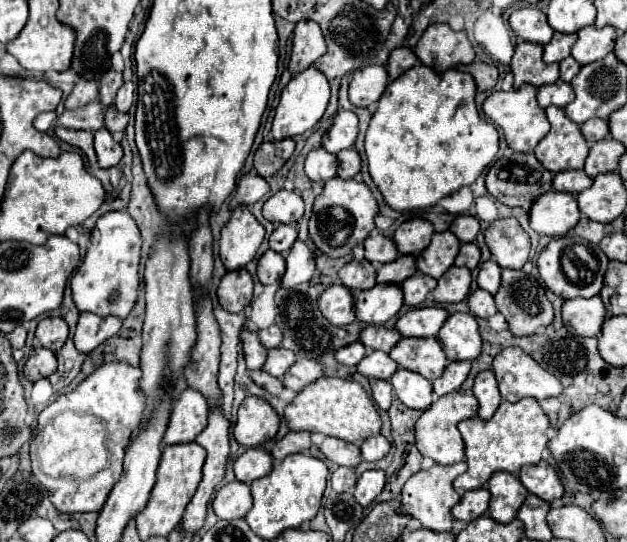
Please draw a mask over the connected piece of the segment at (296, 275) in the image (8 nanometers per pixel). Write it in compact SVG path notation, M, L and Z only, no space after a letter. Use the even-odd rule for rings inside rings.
M297 239L287 253L287 273L281 279L281 287L289 289L309 281L309 277L313 277L313 269L315 269L315 261L309 247Z

